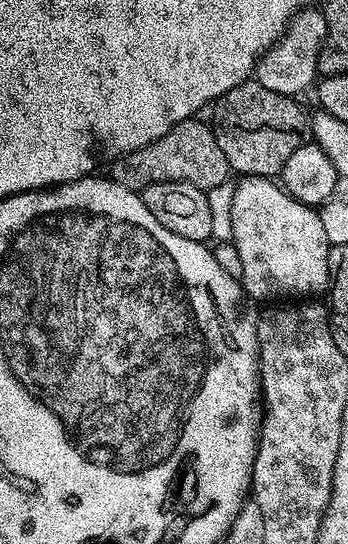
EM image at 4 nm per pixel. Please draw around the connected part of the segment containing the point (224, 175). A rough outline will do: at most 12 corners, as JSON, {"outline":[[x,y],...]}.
{"outline":[[192,118],[114,161],[113,178],[142,190],[229,180],[210,123]]}

